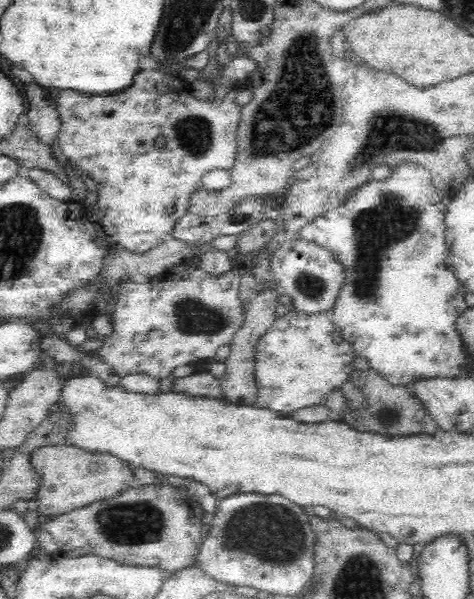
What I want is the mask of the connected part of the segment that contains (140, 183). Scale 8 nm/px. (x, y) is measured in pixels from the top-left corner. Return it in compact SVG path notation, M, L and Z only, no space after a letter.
M217 61L217 64L211 66L211 72L207 74L206 80L211 84L211 96L209 98L195 98L189 95L190 83L184 81L179 76L173 76L173 72L165 69L147 70L137 74L135 84L131 88L120 92L120 94L111 94L107 96L87 96L86 93L78 90L61 90L57 96L57 113L61 119L61 128L57 133L56 146L60 149L60 154L68 158L72 168L78 168L78 172L85 174L87 178L95 180L98 190L98 199L94 206L93 224L102 232L102 235L113 243L119 243L135 252L143 252L150 249L153 244L170 234L171 227L178 218L181 218L186 212L189 195L199 188L200 180L203 174L211 169L221 169L231 171L239 152L239 143L237 143L237 134L239 134L239 124L241 122L241 112L244 106L237 104L237 94L241 90L240 81L225 81L225 70L227 64Z

